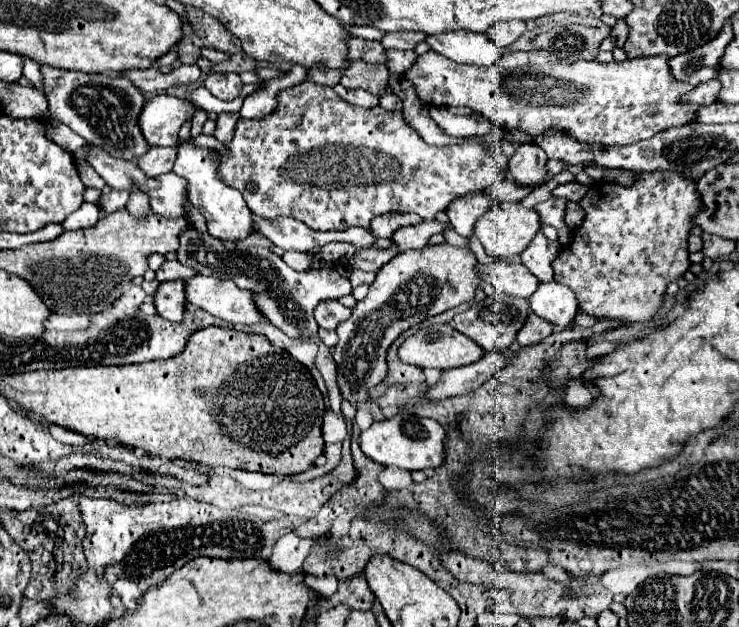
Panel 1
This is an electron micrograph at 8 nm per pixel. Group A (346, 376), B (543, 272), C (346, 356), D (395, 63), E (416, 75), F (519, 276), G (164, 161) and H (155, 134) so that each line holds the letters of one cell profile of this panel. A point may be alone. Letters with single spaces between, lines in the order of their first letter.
A C
B
D
E
F
G
H

